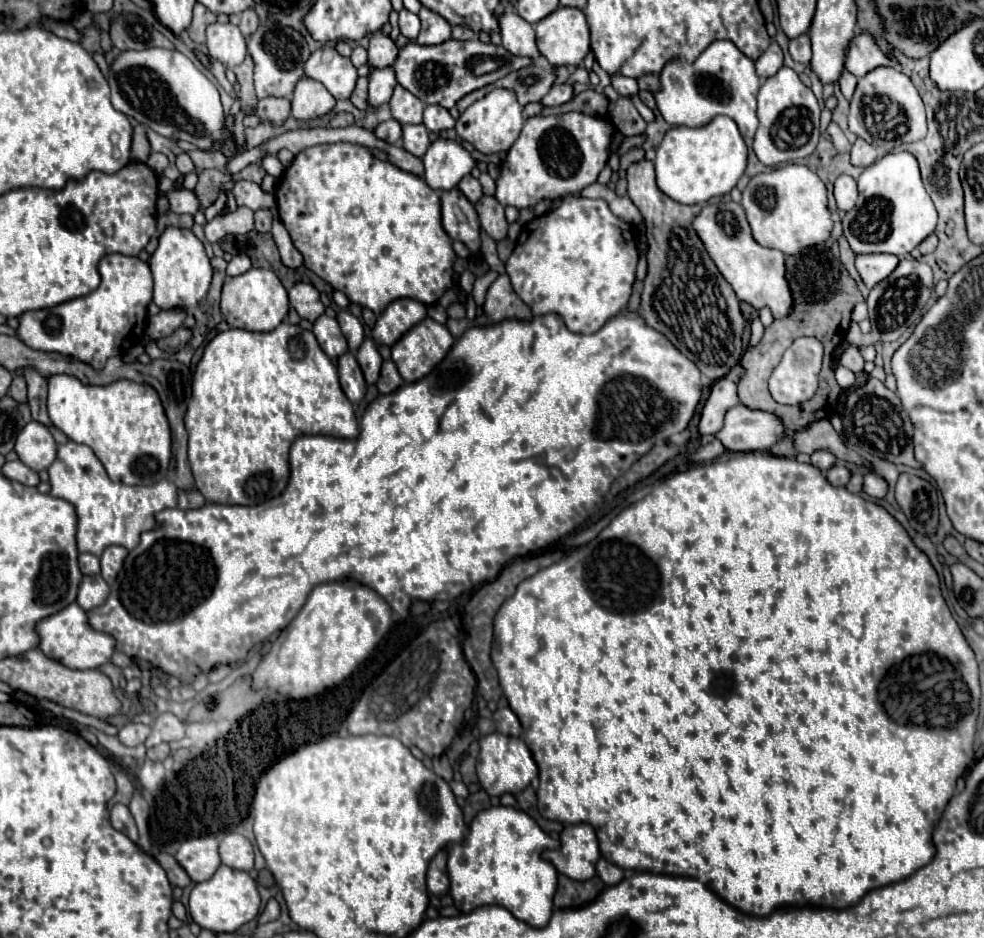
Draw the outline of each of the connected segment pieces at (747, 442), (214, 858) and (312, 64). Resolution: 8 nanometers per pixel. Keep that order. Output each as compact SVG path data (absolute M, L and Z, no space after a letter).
M737 405L727 411L717 439L729 451L769 451L785 437L785 425L775 413Z
M213 835L187 839L175 853L175 861L187 871L191 881L199 883L209 879L215 869L221 865L217 853L217 839Z
M323 45L309 57L305 75L321 81L335 99L349 99L357 83L355 65L349 57L341 57L333 45Z

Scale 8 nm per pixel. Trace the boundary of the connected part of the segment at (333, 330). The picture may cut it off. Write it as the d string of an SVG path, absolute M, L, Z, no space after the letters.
M325 313L313 323L313 333L321 345L321 349L331 357L337 359L347 351L347 341L339 329L335 317L327 317Z

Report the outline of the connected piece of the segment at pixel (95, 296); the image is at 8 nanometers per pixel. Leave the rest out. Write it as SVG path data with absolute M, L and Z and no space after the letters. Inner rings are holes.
M119 253L105 255L99 263L99 273L101 285L89 295L65 301L51 309L23 313L19 317L21 325L17 337L31 349L71 355L95 369L103 369L109 357L119 355L119 349L131 347L131 343L143 335L153 279L147 263Z

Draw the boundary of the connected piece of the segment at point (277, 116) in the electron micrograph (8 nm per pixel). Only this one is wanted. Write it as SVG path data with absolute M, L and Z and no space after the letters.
M265 97L259 101L257 115L245 117L243 125L259 125L261 121L271 121L271 123L283 123L291 113L291 101L285 97Z

